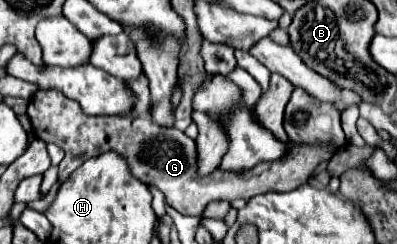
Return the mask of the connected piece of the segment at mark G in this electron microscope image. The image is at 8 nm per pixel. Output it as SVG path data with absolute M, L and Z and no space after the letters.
M38 90L28 106L28 116L32 120L32 132L36 138L44 140L44 142L52 142L56 146L60 146L66 156L58 166L58 180L60 184L90 156L100 156L104 152L116 152L120 154L126 162L128 168L132 172L132 176L136 176L138 180L142 180L144 184L152 184L156 186L162 194L168 206L172 206L174 210L182 212L182 214L190 214L190 216L202 216L204 208L208 202L212 200L236 200L236 198L244 198L250 200L258 194L266 194L266 192L290 192L294 188L298 188L300 184L304 184L314 170L322 164L328 162L334 154L336 154L336 146L332 144L308 144L308 146L292 146L288 148L288 154L280 160L274 162L266 162L266 164L256 164L254 168L250 168L250 172L222 172L222 170L214 170L210 176L202 176L198 174L198 158L196 158L196 144L194 138L188 138L182 130L178 128L162 128L154 122L150 122L150 118L146 116L86 116L80 108L78 102L62 96L62 92L58 90Z

